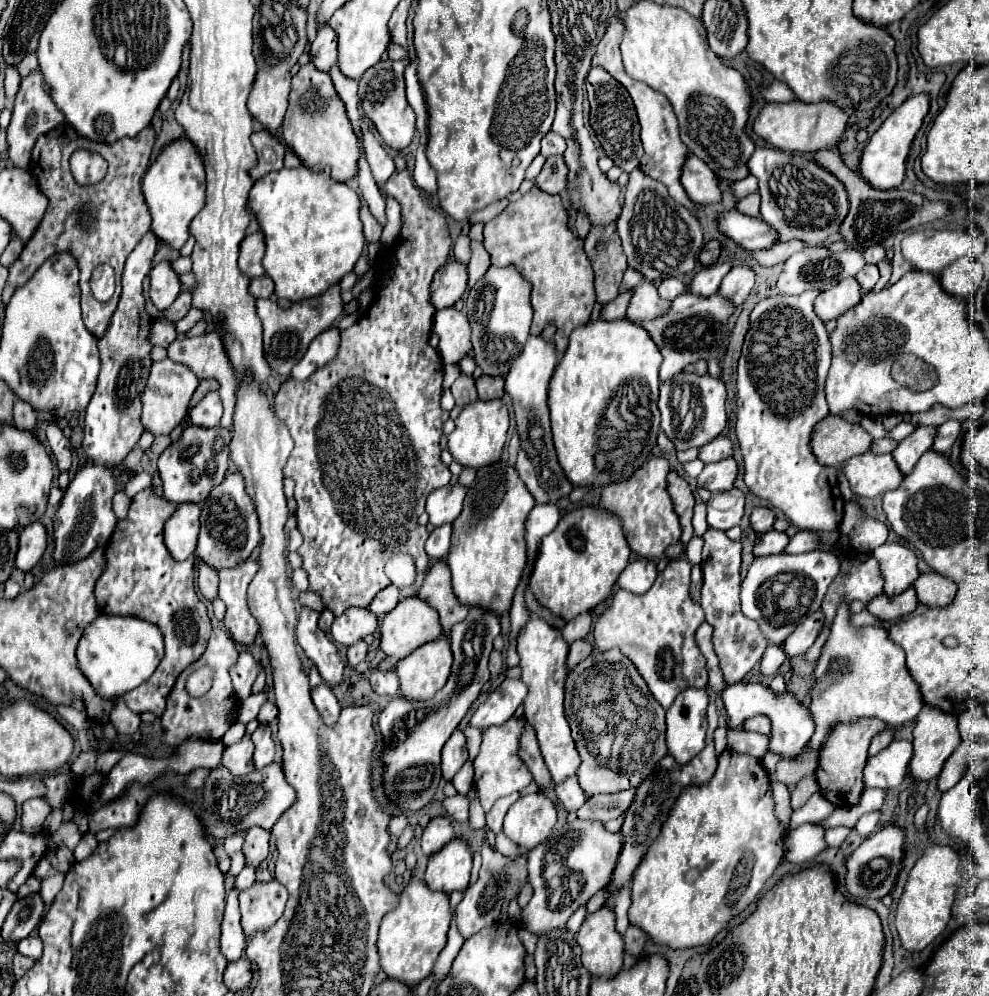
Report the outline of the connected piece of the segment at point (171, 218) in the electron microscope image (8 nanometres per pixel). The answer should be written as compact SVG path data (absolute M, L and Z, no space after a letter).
M186 137L168 143L156 161L148 167L142 179L142 193L152 215L152 233L158 239L164 239L174 249L180 249L190 237L190 221L198 215L200 207L204 207L204 191L206 191L206 173L204 163L198 149Z

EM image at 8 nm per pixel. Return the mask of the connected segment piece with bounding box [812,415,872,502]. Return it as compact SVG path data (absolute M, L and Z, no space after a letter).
M828 415L828 419L824 419L824 423L816 429L816 435L812 435L812 451L824 467L836 469L838 487L845 502L850 501L854 494L842 465L850 457L866 453L870 445L872 437L860 425L852 425L836 415Z

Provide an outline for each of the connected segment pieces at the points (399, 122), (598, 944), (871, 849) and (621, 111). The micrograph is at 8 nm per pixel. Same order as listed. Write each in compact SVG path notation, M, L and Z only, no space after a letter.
M408 59L380 61L376 67L372 67L372 71L362 75L360 89L358 89L364 113L370 117L370 121L378 129L384 143L396 151L406 149L416 133L416 113L406 101L406 85L404 85L404 71L408 63L410 63Z
M602 907L588 915L576 933L584 967L598 977L614 977L622 969L624 939L614 929L612 907Z
M886 825L878 829L872 837L864 839L864 843L846 859L848 875L846 875L846 887L852 895L860 897L872 897L872 899L882 899L888 895L896 883L896 877L902 869L902 859L904 859L904 841L906 833L898 825Z
M592 67L588 77L586 77L586 91L588 91L588 101L590 101L590 125L596 131L596 137L604 149L604 153L626 173L638 167L640 157L642 157L642 147L640 147L640 125L638 117L632 105L632 99L628 91L604 69L604 67Z

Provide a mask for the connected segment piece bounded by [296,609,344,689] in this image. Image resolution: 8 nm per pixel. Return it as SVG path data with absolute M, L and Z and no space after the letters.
M306 609L300 611L296 625L296 641L304 649L306 657L316 665L318 673L330 689L342 683L344 661L328 635L318 629L318 613Z

